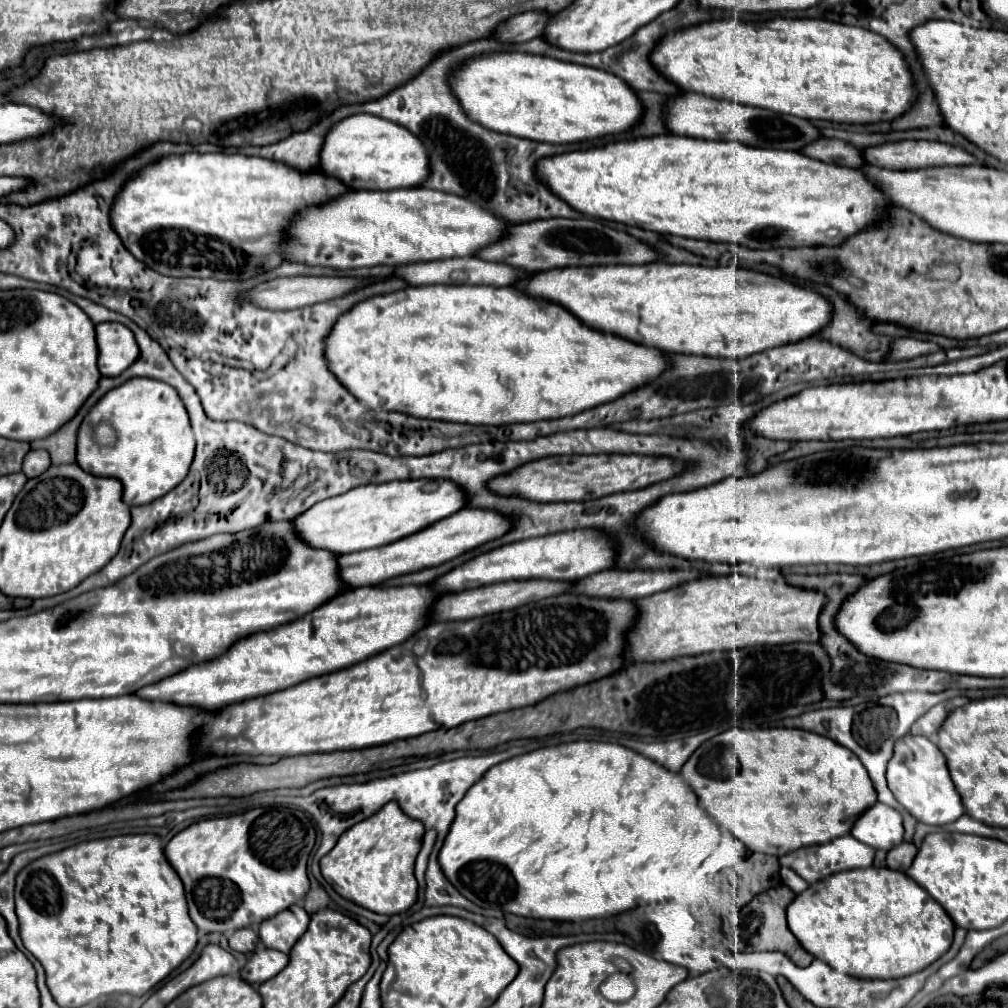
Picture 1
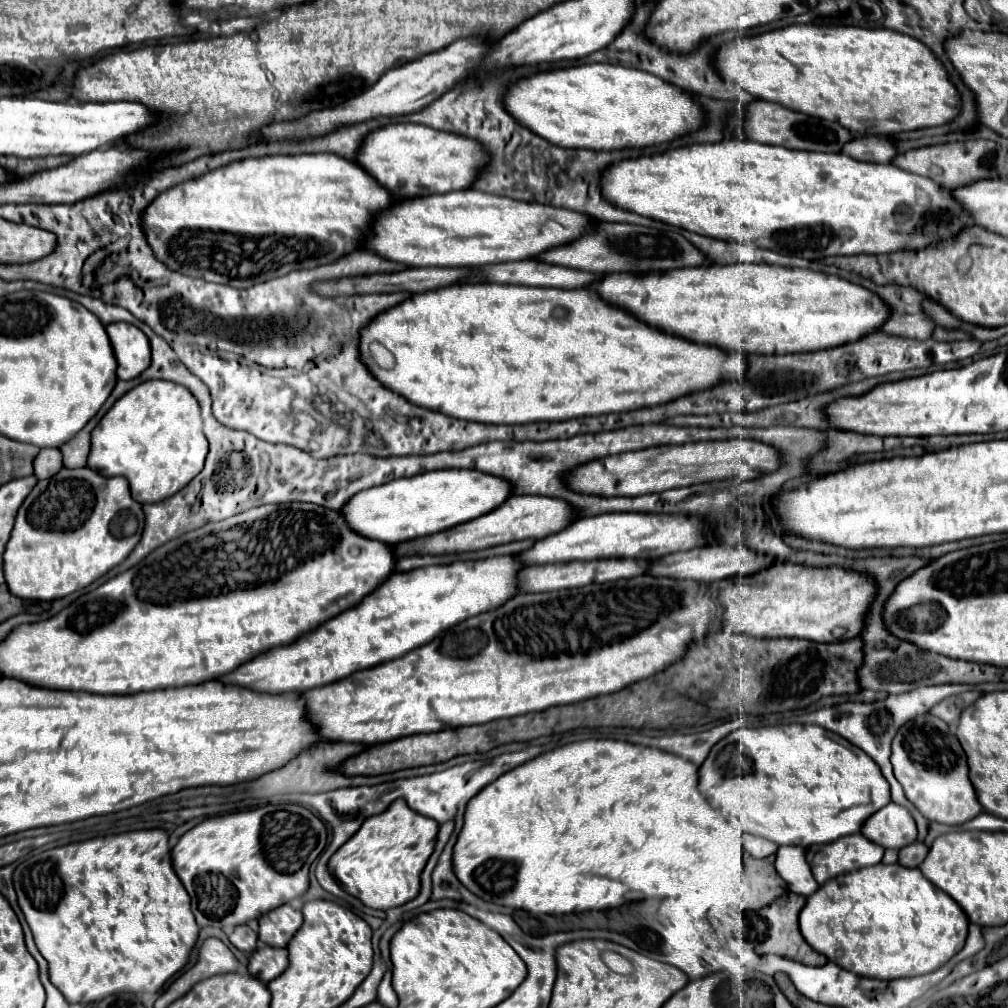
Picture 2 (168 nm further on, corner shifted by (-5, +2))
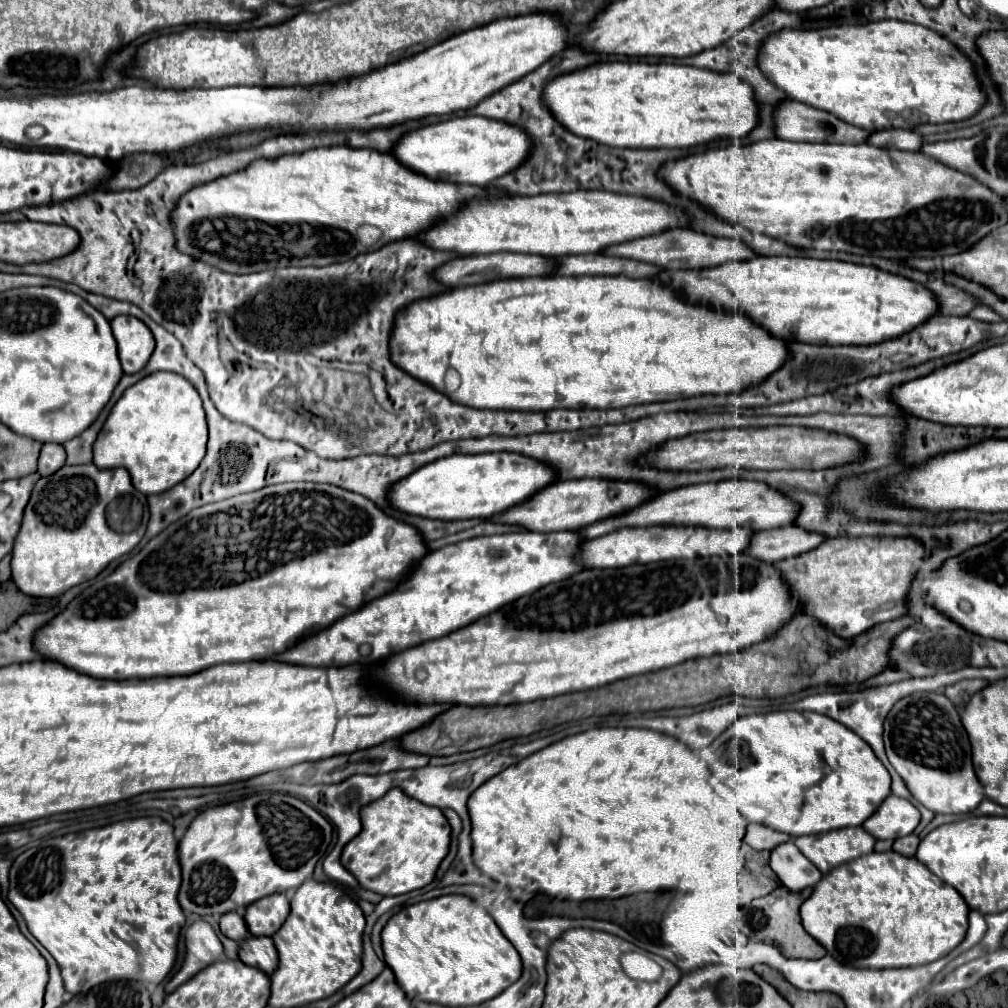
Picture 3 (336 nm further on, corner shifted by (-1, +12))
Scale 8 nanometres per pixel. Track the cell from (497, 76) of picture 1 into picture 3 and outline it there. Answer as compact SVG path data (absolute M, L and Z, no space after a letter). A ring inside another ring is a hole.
M600 63L560 75L544 89L544 103L548 103L552 115L568 127L568 131L594 139L608 147L628 147L628 149L686 149L702 145L714 139L744 139L758 125L758 101L754 99L754 89L748 81L740 79L736 73L716 73L690 65L670 65L670 63Z

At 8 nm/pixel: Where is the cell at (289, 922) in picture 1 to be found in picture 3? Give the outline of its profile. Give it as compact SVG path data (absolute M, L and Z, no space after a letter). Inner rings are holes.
M268 895L264 899L258 899L246 909L246 925L252 935L266 935L272 937L278 927L286 921L290 913L290 901L286 895Z

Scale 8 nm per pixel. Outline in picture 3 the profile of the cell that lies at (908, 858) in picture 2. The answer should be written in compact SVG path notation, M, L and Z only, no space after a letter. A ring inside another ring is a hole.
M906 835L906 837L900 837L894 841L894 849L906 857L914 857L916 855L916 849L918 849L918 843L920 843L920 837L918 835Z

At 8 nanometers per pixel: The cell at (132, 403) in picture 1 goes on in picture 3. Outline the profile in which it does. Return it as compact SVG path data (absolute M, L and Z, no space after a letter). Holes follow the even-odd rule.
M152 373L128 387L120 401L112 407L94 447L94 465L100 469L124 467L132 475L132 485L144 495L156 495L184 481L200 465L206 455L208 425L198 391L178 373Z

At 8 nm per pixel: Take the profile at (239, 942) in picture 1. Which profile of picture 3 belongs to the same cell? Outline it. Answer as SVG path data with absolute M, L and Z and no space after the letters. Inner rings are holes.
M224 913L220 917L220 931L228 939L234 939L234 941L242 941L248 935L246 923L244 923L244 919L238 913Z

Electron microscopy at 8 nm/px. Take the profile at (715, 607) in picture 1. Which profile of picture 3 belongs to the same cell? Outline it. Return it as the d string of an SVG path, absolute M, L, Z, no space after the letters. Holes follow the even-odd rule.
M834 537L826 539L820 547L802 553L798 557L784 559L776 563L776 567L782 571L784 579L792 587L794 595L800 599L802 609L810 615L814 615L820 623L828 625L836 635L850 639L856 637L870 627L886 621L894 621L902 615L906 615L906 597L912 585L912 579L918 571L918 565L928 555L928 547L912 537Z

